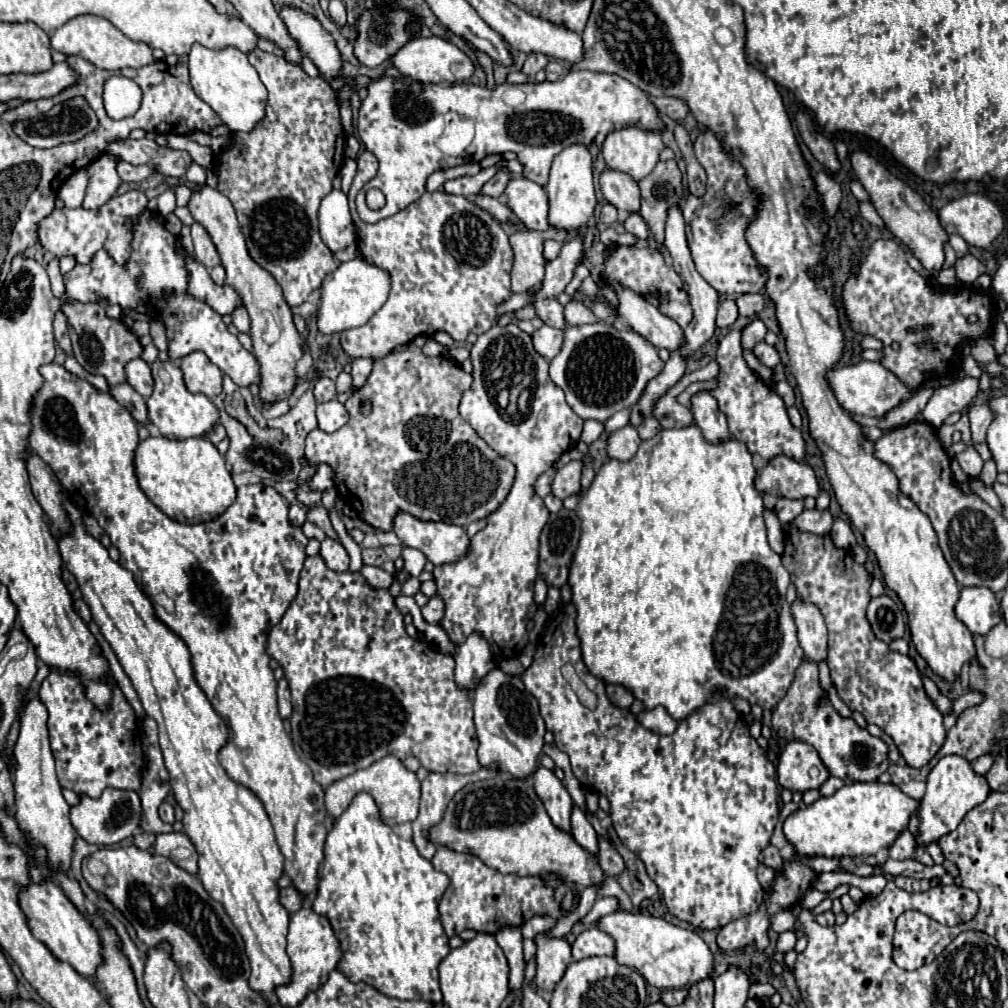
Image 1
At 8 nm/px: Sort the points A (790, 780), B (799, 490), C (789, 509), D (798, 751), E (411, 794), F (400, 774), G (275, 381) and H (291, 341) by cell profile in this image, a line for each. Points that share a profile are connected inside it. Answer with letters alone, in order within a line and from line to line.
A D
B
C
E F
G H

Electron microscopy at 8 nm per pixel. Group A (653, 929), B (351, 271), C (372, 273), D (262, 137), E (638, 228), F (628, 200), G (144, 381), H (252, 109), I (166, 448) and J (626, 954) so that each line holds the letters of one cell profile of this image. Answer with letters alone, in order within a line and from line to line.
A J
B C
D
E
F
G
H
I

